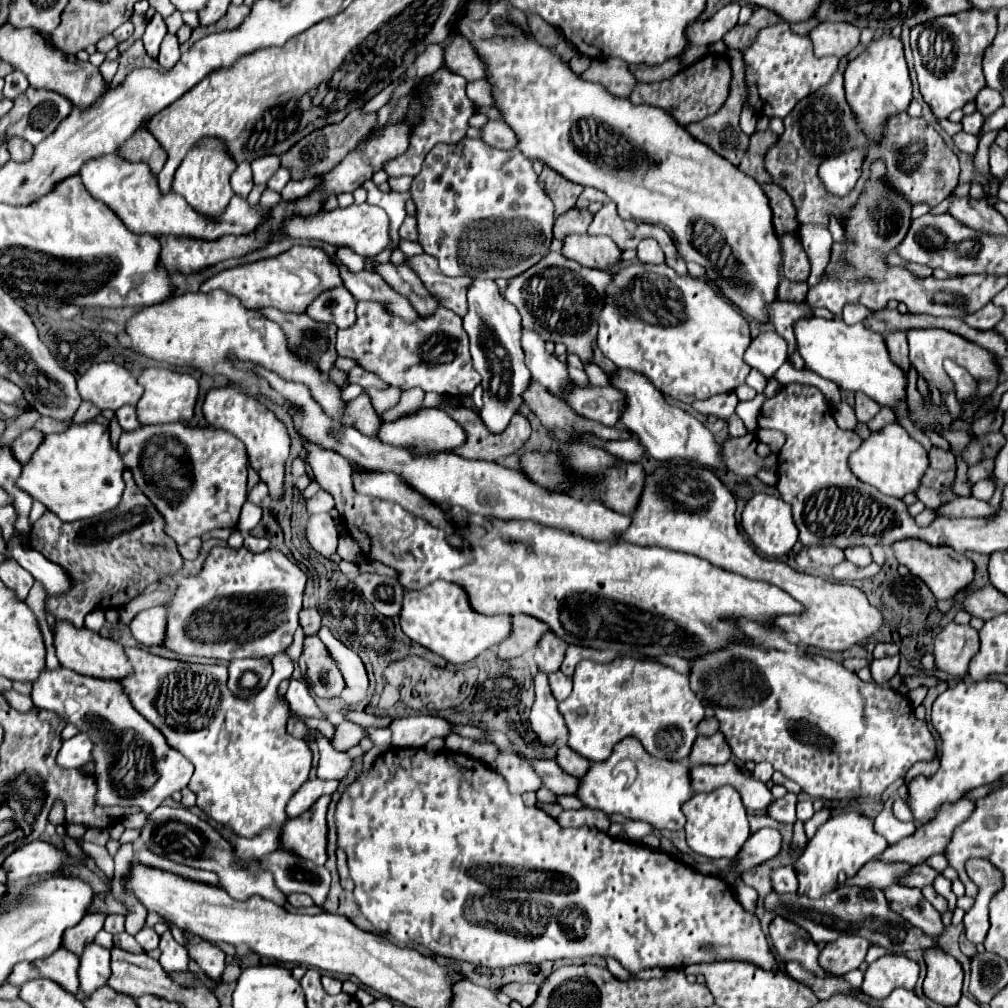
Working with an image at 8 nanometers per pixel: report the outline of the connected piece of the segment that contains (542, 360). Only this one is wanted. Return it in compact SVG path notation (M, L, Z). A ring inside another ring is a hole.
M530 330L522 332L522 346L526 354L526 366L532 372L532 378L540 382L552 396L568 402L566 398L570 394L570 388L574 386L568 374L568 364L560 362L554 354L548 354L544 350L544 342L536 334L530 334Z

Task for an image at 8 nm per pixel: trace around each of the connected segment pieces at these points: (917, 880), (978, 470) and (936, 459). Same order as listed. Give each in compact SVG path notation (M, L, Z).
M922 862L922 864L914 866L912 874L904 876L904 880L902 880L900 884L910 886L910 888L924 888L924 886L932 884L932 882L936 880L936 876L940 876L940 872L938 872L938 870L934 870L932 866L928 866L926 862Z
M986 460L986 464L974 464L974 466L968 466L968 472L966 472L966 476L968 476L968 482L970 484L976 484L978 480L982 480L982 478L986 478L988 476L988 472L994 468L994 464L990 462L990 460Z
M932 446L932 450L930 450L930 466L932 468L938 468L938 470L954 470L956 466L954 466L954 456L950 454L950 452L946 452L946 450L942 450L942 448L938 448L938 446Z

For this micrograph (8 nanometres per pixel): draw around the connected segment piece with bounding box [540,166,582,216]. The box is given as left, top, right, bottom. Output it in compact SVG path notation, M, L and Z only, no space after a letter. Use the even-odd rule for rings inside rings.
M544 166L542 174L540 174L540 184L544 186L544 192L550 194L552 202L556 206L556 216L570 210L582 192L580 184L574 184L574 182L562 178L556 170L552 170L548 166Z

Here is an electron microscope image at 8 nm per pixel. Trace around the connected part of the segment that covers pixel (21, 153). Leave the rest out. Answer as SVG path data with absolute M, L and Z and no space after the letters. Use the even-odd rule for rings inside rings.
M16 136L8 138L8 152L10 152L12 160L18 160L18 162L28 160L32 156L32 150L34 150L34 146L28 140L16 138Z

